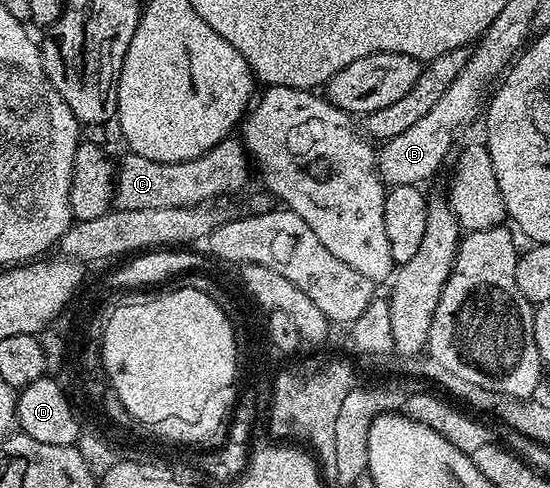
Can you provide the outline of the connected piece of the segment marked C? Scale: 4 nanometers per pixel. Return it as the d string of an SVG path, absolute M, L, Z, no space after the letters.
M238 139L224 140L196 159L176 163L144 159L144 155L129 151L123 153L123 157L116 161L114 205L128 211L156 207L202 207L217 202L214 201L217 197L240 192L250 177L250 169L252 173L251 158L245 145Z

